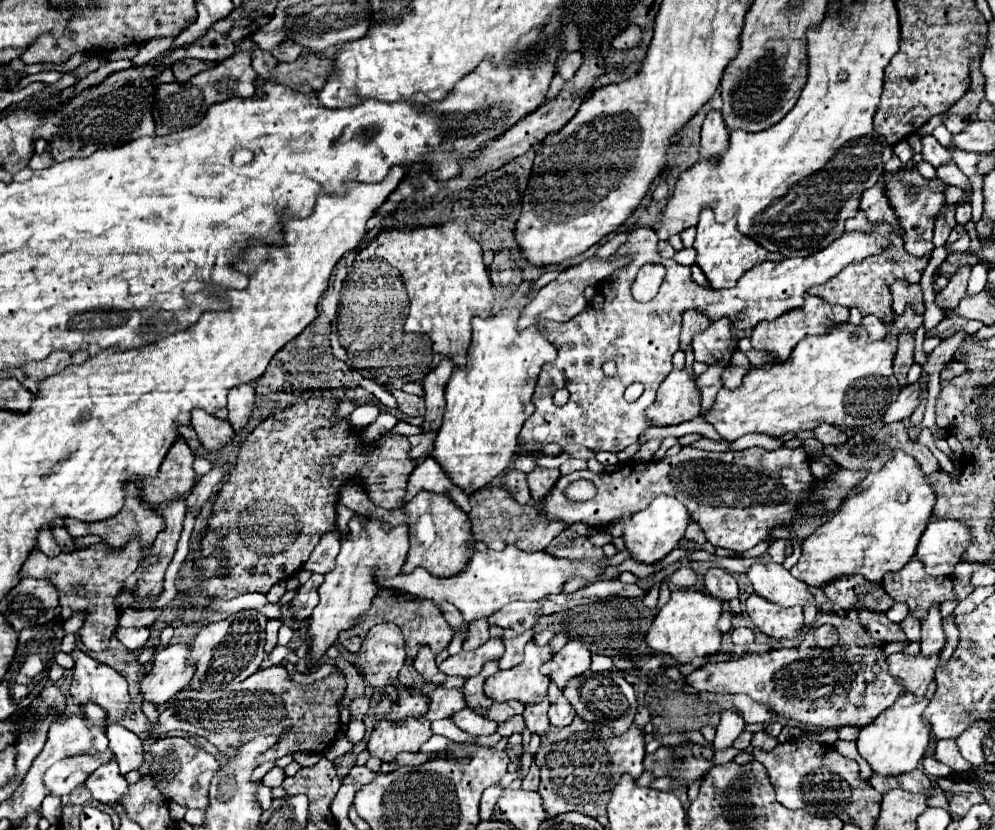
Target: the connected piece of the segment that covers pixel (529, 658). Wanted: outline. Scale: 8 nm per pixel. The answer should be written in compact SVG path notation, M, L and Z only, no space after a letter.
M534 639L526 643L524 661L512 669L496 671L484 683L484 693L492 701L518 699L522 703L540 703L546 697L550 677L540 667L552 659L550 645L538 645Z

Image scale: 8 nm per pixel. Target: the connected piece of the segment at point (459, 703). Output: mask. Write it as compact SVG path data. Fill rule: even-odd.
M436 687L434 691L428 693L428 697L430 697L430 709L424 715L428 721L446 719L446 717L450 717L450 713L466 707L466 699L464 699L464 693L460 687L452 687L452 689Z

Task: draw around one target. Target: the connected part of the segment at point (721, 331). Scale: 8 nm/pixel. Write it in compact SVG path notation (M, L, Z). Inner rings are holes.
M726 317L712 321L708 325L708 329L700 331L698 335L694 335L692 339L692 349L694 349L694 357L696 361L704 361L708 365L718 363L718 361L726 361L730 363L730 321Z

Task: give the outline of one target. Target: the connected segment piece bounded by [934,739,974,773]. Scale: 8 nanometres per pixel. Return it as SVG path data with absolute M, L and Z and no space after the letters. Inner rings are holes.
M940 739L938 745L936 745L934 757L938 761L942 761L944 765L948 765L952 771L958 771L958 773L974 769L974 765L962 757L962 753L960 753L960 749L958 749L954 739Z

